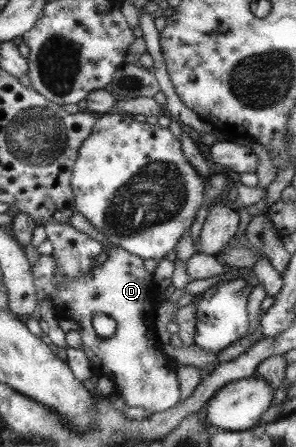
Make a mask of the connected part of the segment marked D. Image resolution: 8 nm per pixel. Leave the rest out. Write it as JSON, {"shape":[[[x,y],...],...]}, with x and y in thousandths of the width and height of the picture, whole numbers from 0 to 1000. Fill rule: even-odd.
{"shape":[[[392,550],[355,555],[361,579],[301,609],[243,624],[216,640],[182,640],[176,620],[189,611],[189,586],[172,573],[132,570],[125,588],[105,597],[115,617],[122,667],[139,673],[162,669],[186,691],[189,709],[253,718],[274,738],[274,785],[287,790],[321,841],[375,841],[389,848],[389,879],[402,881],[429,911],[483,911],[510,924],[537,924],[591,908],[608,888],[605,859],[598,857],[598,817],[571,805],[547,787],[544,767],[520,754],[517,702],[541,682],[530,660],[534,644],[514,629],[514,615],[486,604],[483,582],[449,573],[429,562]],[[348,700],[389,720],[389,745],[368,758],[334,754],[314,732],[314,705]]]}

